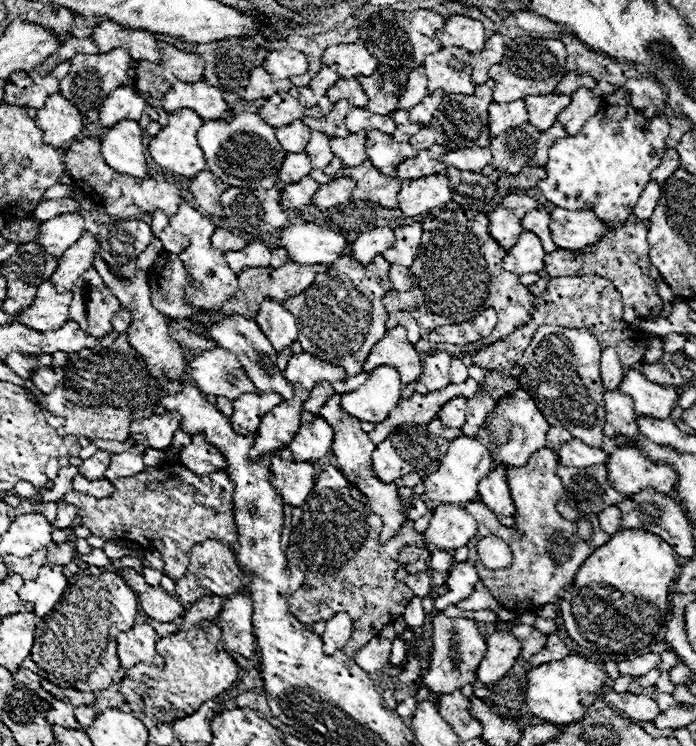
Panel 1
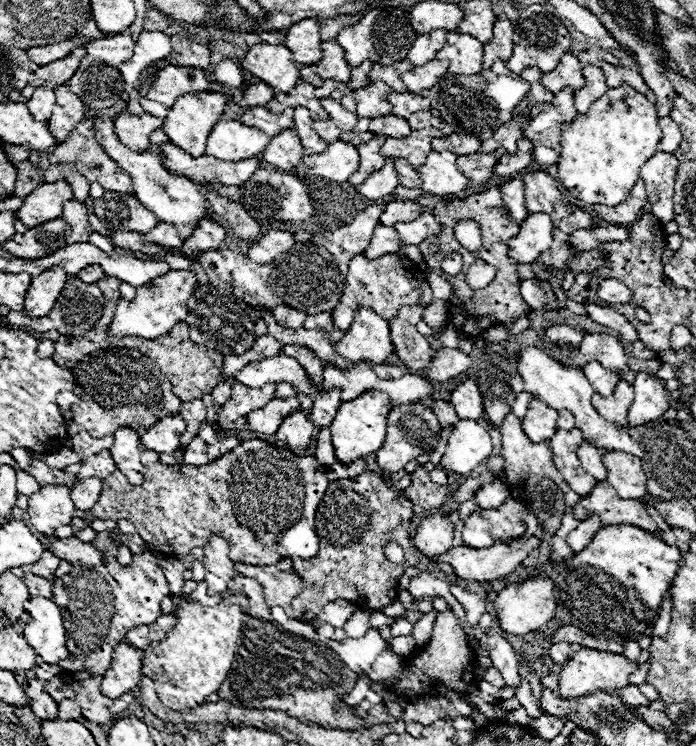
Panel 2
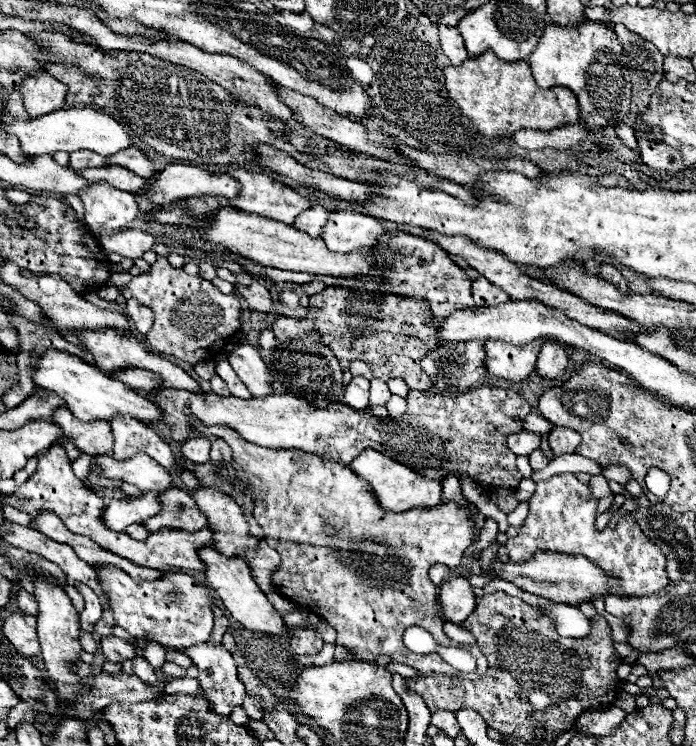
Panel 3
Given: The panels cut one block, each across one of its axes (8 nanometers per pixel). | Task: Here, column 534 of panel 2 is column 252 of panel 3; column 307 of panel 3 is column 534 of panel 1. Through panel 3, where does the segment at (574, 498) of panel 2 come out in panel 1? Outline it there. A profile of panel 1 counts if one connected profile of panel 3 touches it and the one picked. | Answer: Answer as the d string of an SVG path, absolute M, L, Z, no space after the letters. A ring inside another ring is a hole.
M550 448L538 450L536 454L532 454L532 458L522 466L508 466L506 468L506 478L510 484L510 492L514 498L514 506L518 510L518 518L516 518L516 528L520 528L524 534L528 534L532 538L532 542L536 546L532 546L532 542L528 542L528 538L524 538L524 534L520 534L520 530L516 528L506 528L500 526L500 522L496 520L496 516L488 510L488 506L484 506L482 502L470 502L464 506L464 510L468 514L472 514L476 518L478 524L478 532L472 538L472 542L468 544L470 548L470 560L478 560L476 554L476 542L484 536L498 536L502 538L514 554L514 560L508 568L502 570L490 570L484 564L476 562L476 570L482 578L482 582L486 584L486 588L490 590L490 594L504 604L506 608L514 610L514 612L534 612L544 604L556 604L556 600L560 600L560 594L564 588L568 588L578 572L578 568L582 566L582 562L602 544L606 544L610 540L610 536L606 536L604 530L600 530L598 524L598 516L586 516L592 526L594 526L594 536L592 540L582 540L576 532L576 524L572 520L562 518L556 512L556 504L558 502L568 502L568 494L562 486L562 480L556 474L556 464L558 464L558 456L556 452L552 452Z

